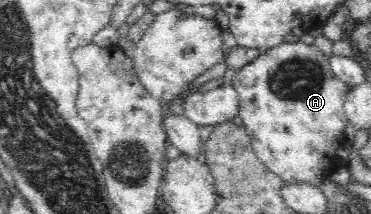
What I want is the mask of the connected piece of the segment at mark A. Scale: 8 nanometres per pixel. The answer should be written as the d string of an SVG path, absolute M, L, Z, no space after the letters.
M300 41L282 42L276 47L268 48L237 70L231 83L240 99L239 116L243 120L246 133L251 137L252 147L258 159L266 164L270 171L288 184L306 182L320 186L334 169L340 167L342 158L330 157L338 157L336 151L344 145L350 145L344 136L344 129L349 123L344 104L350 88L334 75L329 56L316 47L316 44L305 45Z

